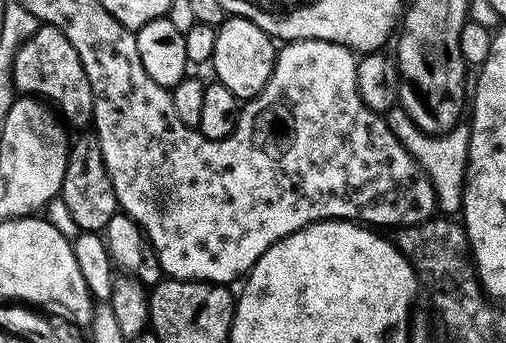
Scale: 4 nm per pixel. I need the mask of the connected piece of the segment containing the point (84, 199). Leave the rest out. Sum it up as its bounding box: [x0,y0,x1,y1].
[60,131,118,233]

